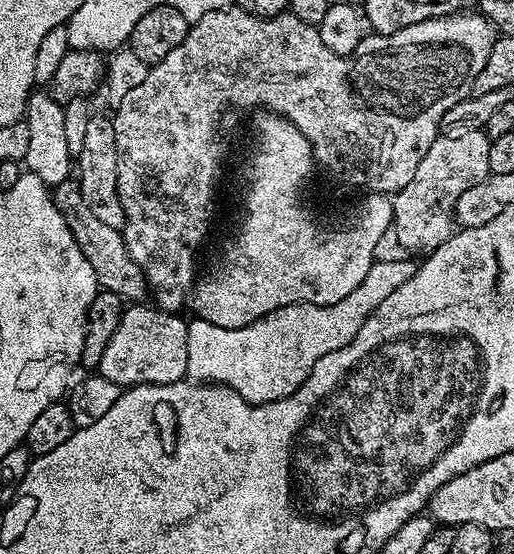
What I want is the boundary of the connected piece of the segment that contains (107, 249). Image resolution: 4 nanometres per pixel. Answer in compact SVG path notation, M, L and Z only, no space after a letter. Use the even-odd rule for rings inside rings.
M69 178L55 185L51 189L52 198L59 212L66 218L66 224L82 251L86 262L94 270L97 287L110 293L118 293L120 298L128 302L143 301L149 293L148 284L145 282L141 267L132 258L126 249L126 244L121 229L114 229L97 219L88 202L82 196L79 179Z

